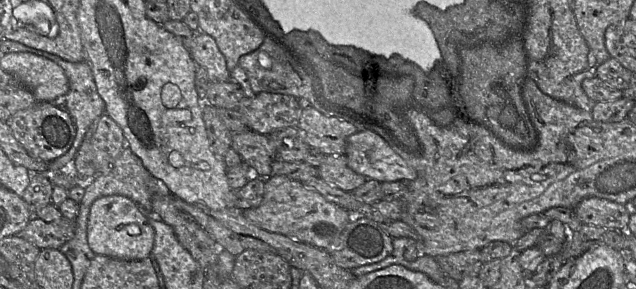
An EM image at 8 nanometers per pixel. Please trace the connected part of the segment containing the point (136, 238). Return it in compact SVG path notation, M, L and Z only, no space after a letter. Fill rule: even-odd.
M107 195L96 199L90 208L87 242L96 255L121 260L141 260L151 256L154 230L147 216L131 199L121 195Z

